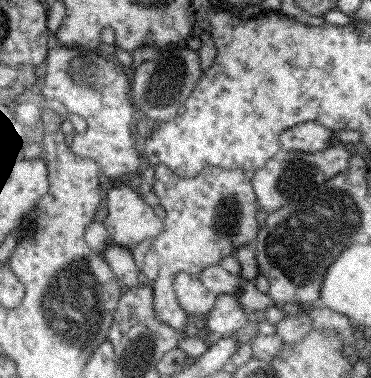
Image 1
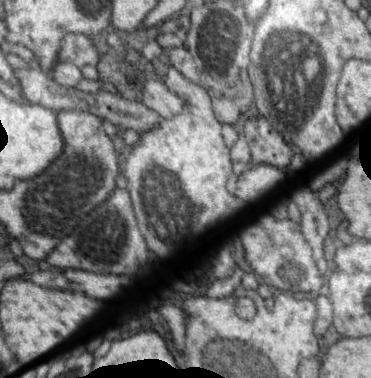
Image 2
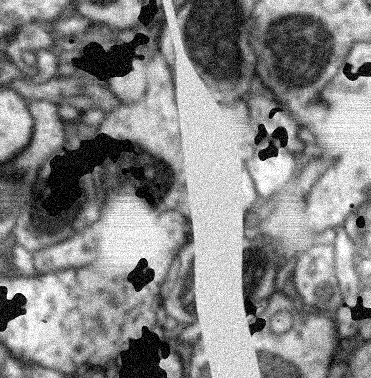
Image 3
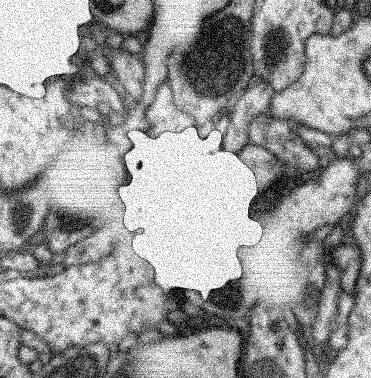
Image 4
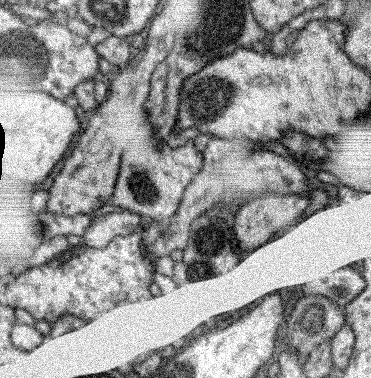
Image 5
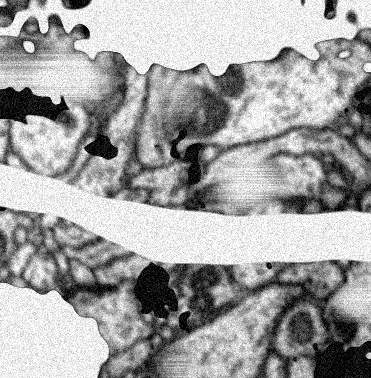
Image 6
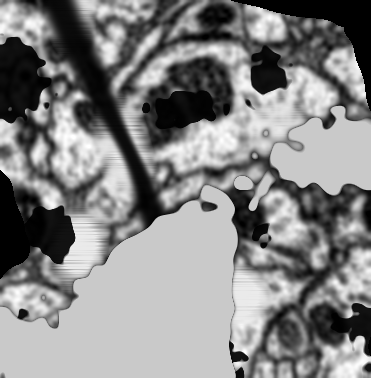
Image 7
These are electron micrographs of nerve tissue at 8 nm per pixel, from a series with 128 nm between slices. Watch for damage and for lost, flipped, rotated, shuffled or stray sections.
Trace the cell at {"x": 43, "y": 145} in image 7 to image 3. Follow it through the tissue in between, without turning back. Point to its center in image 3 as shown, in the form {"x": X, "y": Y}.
{"x": 91, "y": 317}

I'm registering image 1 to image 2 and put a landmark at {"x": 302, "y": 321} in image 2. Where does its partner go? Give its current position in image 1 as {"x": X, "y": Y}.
{"x": 77, "y": 19}

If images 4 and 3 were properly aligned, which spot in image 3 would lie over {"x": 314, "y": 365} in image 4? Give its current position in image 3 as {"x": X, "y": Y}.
{"x": 334, "y": 355}

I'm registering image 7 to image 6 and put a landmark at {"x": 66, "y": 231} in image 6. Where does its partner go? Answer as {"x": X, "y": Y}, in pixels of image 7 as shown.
{"x": 101, "y": 201}

